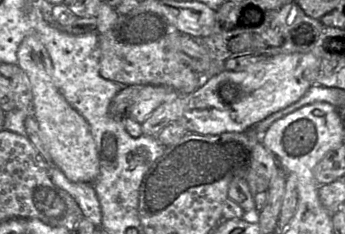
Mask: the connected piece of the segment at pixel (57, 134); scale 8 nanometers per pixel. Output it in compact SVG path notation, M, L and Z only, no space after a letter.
M36 35L23 39L17 50L17 64L27 74L32 88L31 114L36 119L41 139L53 166L72 182L92 184L99 174L99 156L87 121L66 101L53 78L52 62Z

